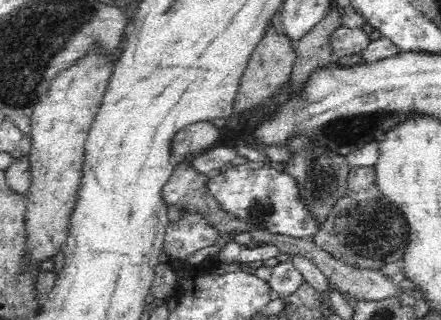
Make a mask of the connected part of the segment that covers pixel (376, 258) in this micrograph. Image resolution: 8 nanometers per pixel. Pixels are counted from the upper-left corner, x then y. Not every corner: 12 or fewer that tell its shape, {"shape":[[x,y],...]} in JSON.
{"shape":[[374,167],[348,188],[312,240],[337,259],[380,269],[403,256],[408,225]]}

